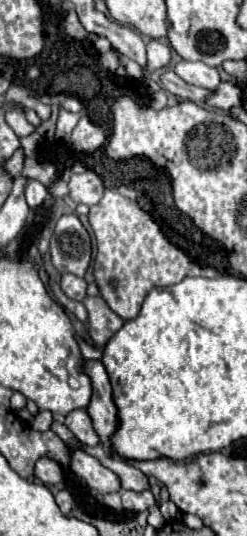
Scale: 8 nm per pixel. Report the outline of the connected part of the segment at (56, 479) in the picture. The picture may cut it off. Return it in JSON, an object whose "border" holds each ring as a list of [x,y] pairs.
{"border":[[[38,460],[36,464],[36,476],[44,482],[44,484],[60,484],[64,482],[64,468],[54,462],[54,460]]]}

